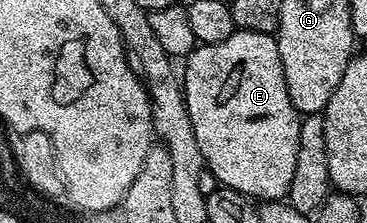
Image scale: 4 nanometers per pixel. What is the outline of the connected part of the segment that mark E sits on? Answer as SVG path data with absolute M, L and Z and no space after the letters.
M234 31L223 43L198 44L188 54L188 61L185 73L183 69L185 106L208 172L224 188L244 193L258 202L288 198L291 175L295 175L295 155L299 151L301 117L289 98L276 36Z

